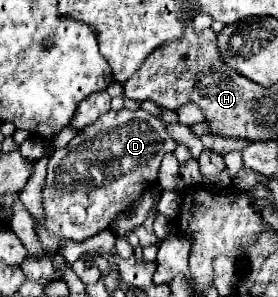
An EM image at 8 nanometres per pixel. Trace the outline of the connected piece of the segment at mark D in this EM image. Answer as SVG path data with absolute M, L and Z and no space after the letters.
M122 108L120 112L106 112L100 116L94 124L80 130L64 148L58 148L48 162L48 176L42 192L44 202L44 224L36 226L36 232L42 240L42 246L46 250L56 252L58 242L64 238L70 238L74 242L82 242L96 232L110 228L110 224L126 212L134 202L140 200L140 196L150 190L158 182L158 170L160 162L166 154L172 154L176 150L178 142L168 134L166 124L152 114L146 114L144 110L132 112L128 108Z

